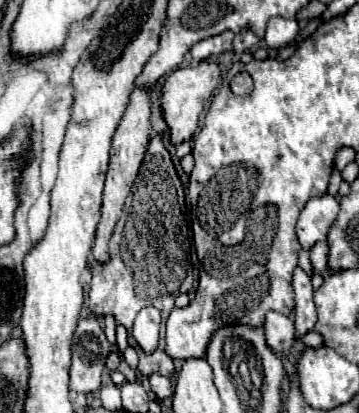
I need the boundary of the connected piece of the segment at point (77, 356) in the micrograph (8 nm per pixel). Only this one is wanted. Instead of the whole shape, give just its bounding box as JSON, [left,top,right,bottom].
[70,317,112,393]

